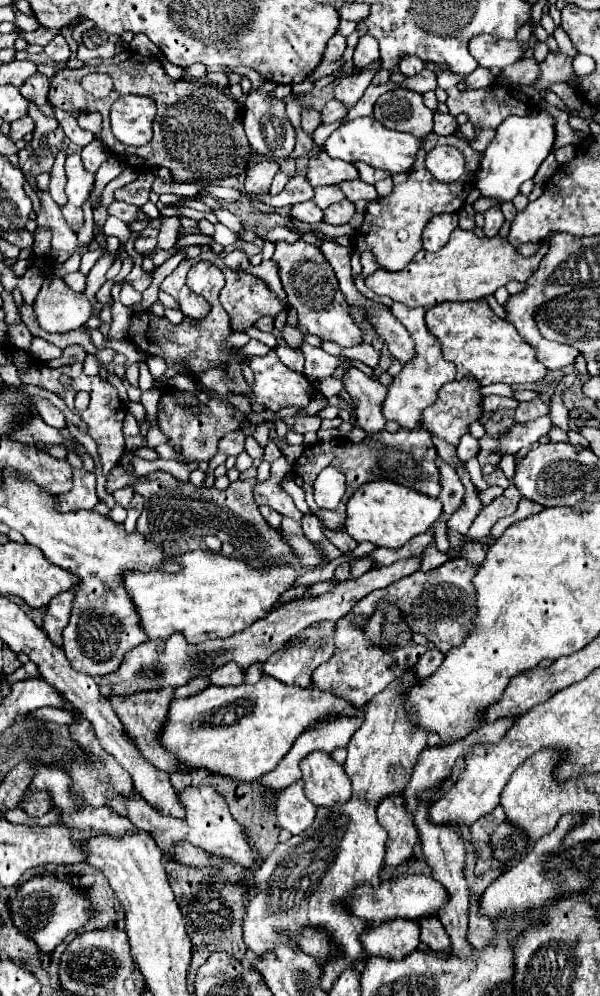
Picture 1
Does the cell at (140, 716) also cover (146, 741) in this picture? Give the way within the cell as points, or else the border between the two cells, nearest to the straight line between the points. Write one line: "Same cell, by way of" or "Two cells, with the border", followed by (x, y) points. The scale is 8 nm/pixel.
Same cell, by way of (142, 728)

